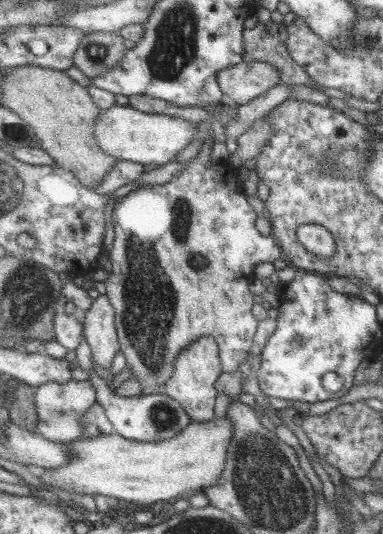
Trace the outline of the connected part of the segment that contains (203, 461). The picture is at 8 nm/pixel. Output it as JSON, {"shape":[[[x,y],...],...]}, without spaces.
{"shape":[[[216,417],[206,422],[192,421],[182,433],[162,442],[138,442],[124,438],[114,432],[112,435],[86,438],[69,443],[71,461],[66,466],[50,469],[40,476],[42,482],[76,494],[105,494],[135,504],[160,504],[160,500],[176,498],[190,490],[205,490],[216,487],[225,473],[229,446],[234,438],[233,420],[228,417]]]}

